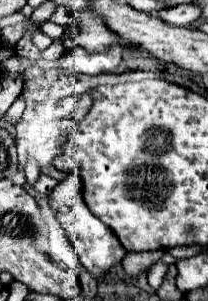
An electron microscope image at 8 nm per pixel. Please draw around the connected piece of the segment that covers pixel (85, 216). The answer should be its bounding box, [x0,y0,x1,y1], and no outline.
[49,173,125,277]

